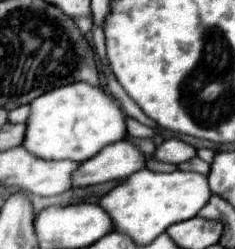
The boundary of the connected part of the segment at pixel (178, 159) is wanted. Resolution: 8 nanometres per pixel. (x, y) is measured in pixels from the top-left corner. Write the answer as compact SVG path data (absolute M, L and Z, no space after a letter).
M168 139L164 141L162 145L156 147L152 159L154 161L162 161L162 163L174 163L174 165L180 165L188 159L196 157L196 149L184 141L178 141L178 139Z

